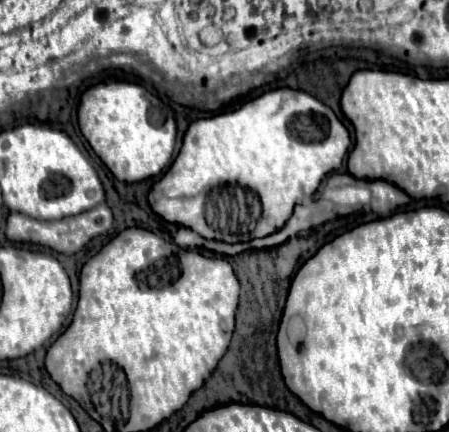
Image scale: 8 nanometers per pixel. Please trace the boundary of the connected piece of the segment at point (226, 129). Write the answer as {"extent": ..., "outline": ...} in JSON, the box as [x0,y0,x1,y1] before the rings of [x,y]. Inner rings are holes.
{"extent":[147,87,349,243],"outline":[[[289,87],[273,89],[235,111],[193,121],[185,131],[179,155],[159,183],[151,187],[147,199],[159,217],[189,227],[205,239],[237,243],[267,237],[285,225],[297,203],[303,203],[317,191],[327,173],[339,169],[349,145],[347,127],[319,99]]]}

